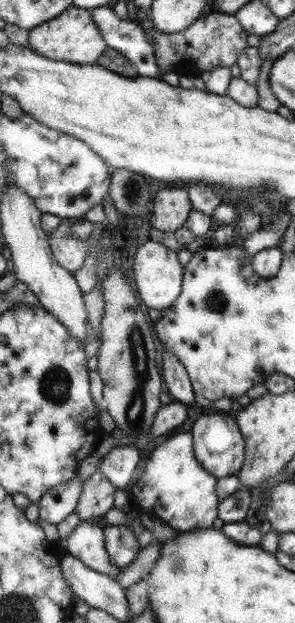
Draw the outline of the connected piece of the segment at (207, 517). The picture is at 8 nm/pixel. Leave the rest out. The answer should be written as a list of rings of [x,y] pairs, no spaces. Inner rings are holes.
[[[190,432],[178,433],[157,445],[150,452],[136,483],[127,488],[134,508],[150,514],[176,532],[204,530],[216,518],[217,477],[201,467],[193,452]]]

